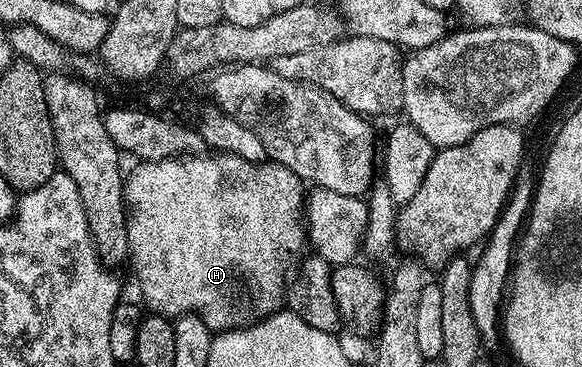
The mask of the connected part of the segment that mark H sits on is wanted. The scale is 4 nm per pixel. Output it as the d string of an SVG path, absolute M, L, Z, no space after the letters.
M205 152L206 154L194 154L191 158L174 158L175 156L167 156L158 161L139 161L138 167L134 171L127 173L124 178L124 201L126 203L126 227L128 228L128 244L130 245L130 256L128 259L129 265L134 265L134 270L138 273L138 290L142 293L141 301L144 303L147 311L153 312L158 316L165 316L171 320L183 315L194 314L200 320L204 320L204 324L212 332L225 332L227 330L243 330L246 326L254 326L257 322L263 322L272 314L277 314L283 309L288 283L291 281L292 275L295 273L296 267L301 263L304 257L306 242L308 246L308 230L304 225L304 207L308 202L307 191L302 191L304 187L303 179L297 178L288 168L281 166L279 162L249 162L235 154L224 154L221 152Z

